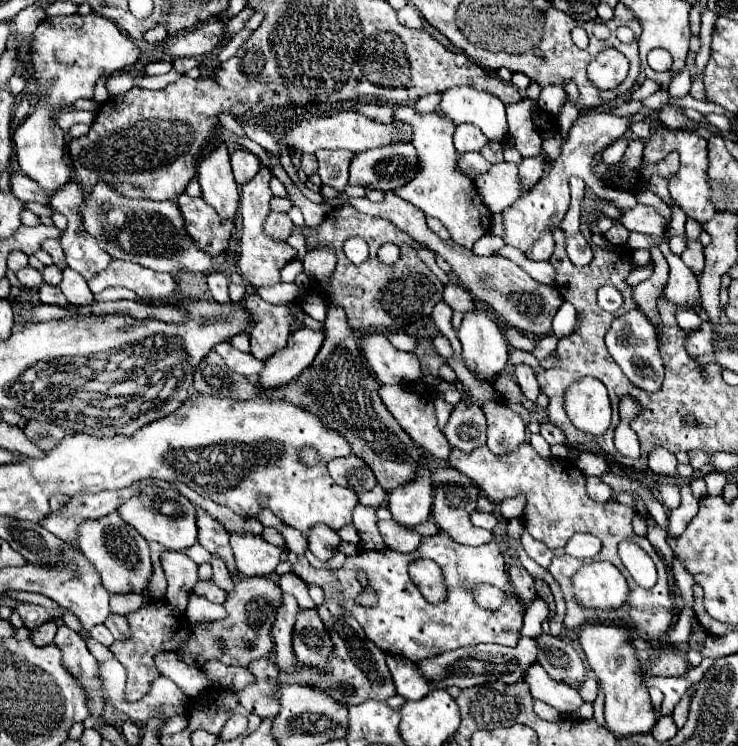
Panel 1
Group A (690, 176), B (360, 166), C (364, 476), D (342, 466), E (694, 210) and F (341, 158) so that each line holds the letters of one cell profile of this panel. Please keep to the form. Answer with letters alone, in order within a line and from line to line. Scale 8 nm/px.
A E
B
C D
F

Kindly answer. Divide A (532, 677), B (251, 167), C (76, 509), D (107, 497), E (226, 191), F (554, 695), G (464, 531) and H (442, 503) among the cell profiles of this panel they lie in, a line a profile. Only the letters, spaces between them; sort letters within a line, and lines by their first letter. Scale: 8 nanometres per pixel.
A F
B
C D
E
G H

